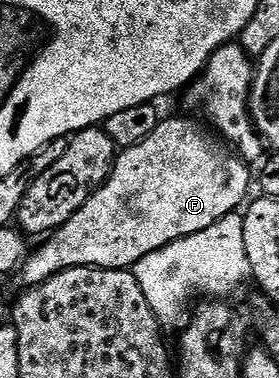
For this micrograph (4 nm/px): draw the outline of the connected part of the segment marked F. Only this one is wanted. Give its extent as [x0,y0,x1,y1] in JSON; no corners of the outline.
[19,117,250,286]

